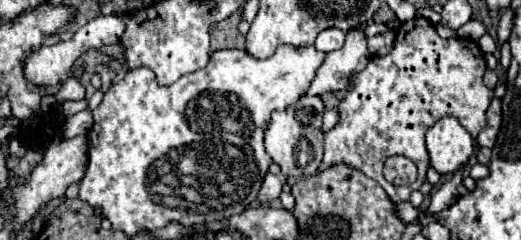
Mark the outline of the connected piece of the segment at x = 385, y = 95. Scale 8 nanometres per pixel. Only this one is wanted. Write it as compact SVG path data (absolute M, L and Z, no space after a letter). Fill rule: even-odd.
M415 16L413 20L407 20L399 26L395 34L395 44L389 54L385 56L371 56L365 70L355 74L349 80L349 88L339 102L339 122L335 128L325 132L325 156L323 166L335 166L335 164L347 164L365 176L377 180L377 184L387 192L387 196L393 202L405 202L409 200L409 194L413 190L419 190L419 186L425 180L427 168L429 168L429 154L425 148L425 132L443 116L455 116L461 125L471 134L473 139L487 126L485 112L493 100L493 90L483 84L483 74L487 66L483 60L483 52L477 46L477 42L467 38L451 38L443 40L439 38L435 26L425 20L423 16ZM403 154L415 162L419 168L417 182L409 188L399 188L387 182L383 176L383 162L389 156Z

